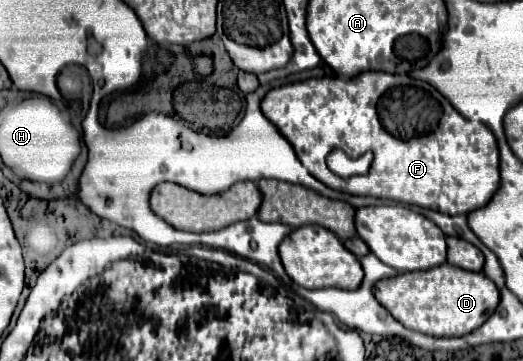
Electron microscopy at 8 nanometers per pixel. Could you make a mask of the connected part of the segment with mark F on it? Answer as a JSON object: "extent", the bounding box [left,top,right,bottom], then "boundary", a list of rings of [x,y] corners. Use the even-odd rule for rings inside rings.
{"extent":[261,72,499,216],"boundary":[[[363,72],[353,80],[331,76],[309,78],[305,82],[273,88],[263,98],[261,110],[293,144],[303,166],[329,188],[357,196],[391,198],[451,216],[469,214],[487,206],[499,190],[499,148],[493,132],[481,122],[465,120],[431,84],[413,80],[409,74]],[[333,149],[341,149],[350,157],[359,157],[367,150],[373,150],[375,160],[371,172],[347,180],[337,178],[329,168],[325,168],[325,156]]]}

